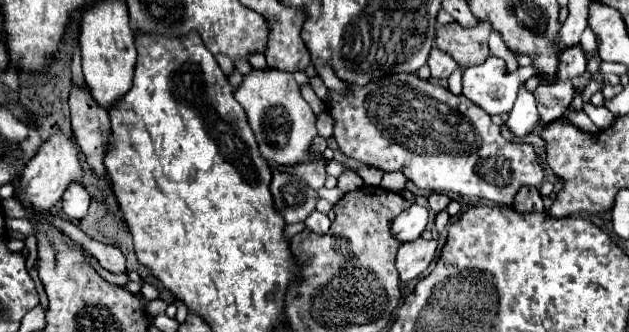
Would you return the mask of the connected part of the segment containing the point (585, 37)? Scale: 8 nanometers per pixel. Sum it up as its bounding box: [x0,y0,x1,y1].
[579,27,597,53]

